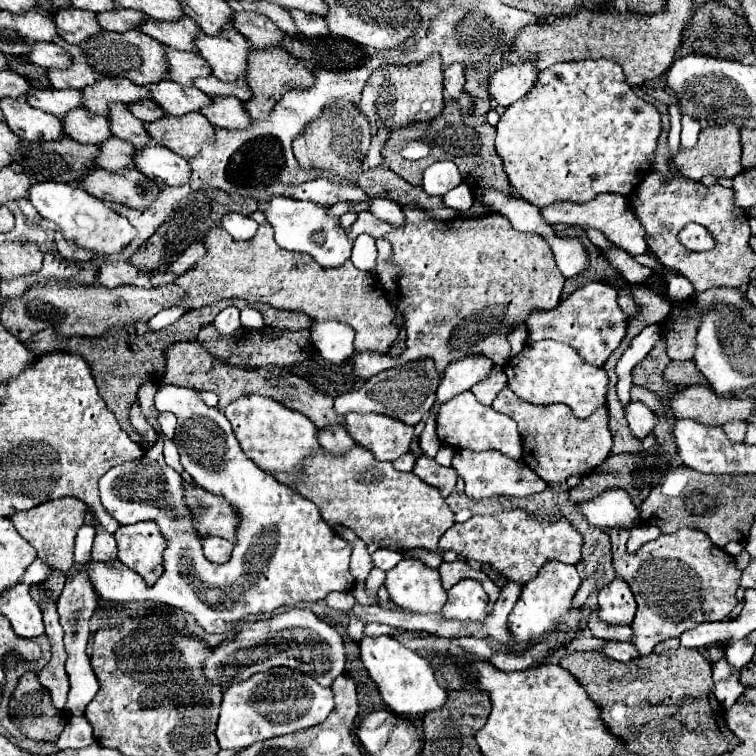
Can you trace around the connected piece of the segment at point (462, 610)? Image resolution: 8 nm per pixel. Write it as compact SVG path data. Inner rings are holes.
M465 577L453 587L455 589L451 589L445 609L441 611L443 617L457 621L485 621L489 613L489 597L483 589L483 583Z

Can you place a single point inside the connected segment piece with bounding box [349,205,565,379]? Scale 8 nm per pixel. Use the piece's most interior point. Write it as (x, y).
(464, 285)

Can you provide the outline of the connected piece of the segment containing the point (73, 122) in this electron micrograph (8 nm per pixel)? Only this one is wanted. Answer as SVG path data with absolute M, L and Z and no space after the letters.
M71 109L61 121L65 125L65 133L69 133L69 137L73 137L79 143L99 147L113 135L107 117L99 117L89 109Z

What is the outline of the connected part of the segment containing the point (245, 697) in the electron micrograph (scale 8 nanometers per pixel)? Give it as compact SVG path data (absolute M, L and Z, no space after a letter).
M275 667L265 673L255 673L251 679L241 681L225 689L223 693L223 703L221 703L221 715L217 723L217 741L221 749L233 749L239 751L243 747L253 745L255 741L265 741L281 735L289 735L313 725L319 725L321 721L327 719L327 715L333 709L333 693L329 687L319 687L311 677L303 675L297 669L291 667Z

